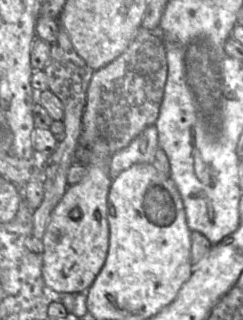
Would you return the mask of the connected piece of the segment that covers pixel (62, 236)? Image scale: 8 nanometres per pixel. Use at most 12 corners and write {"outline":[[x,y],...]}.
{"outline":[[88,151],[43,236],[51,294],[86,292],[109,249],[113,154]]}

